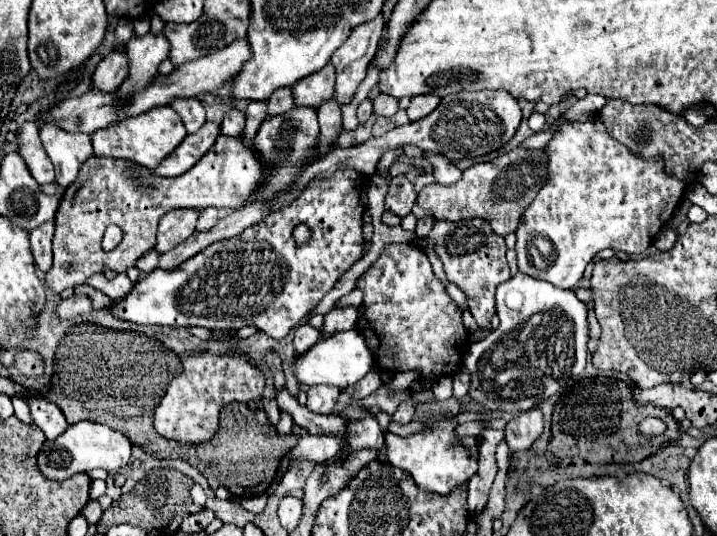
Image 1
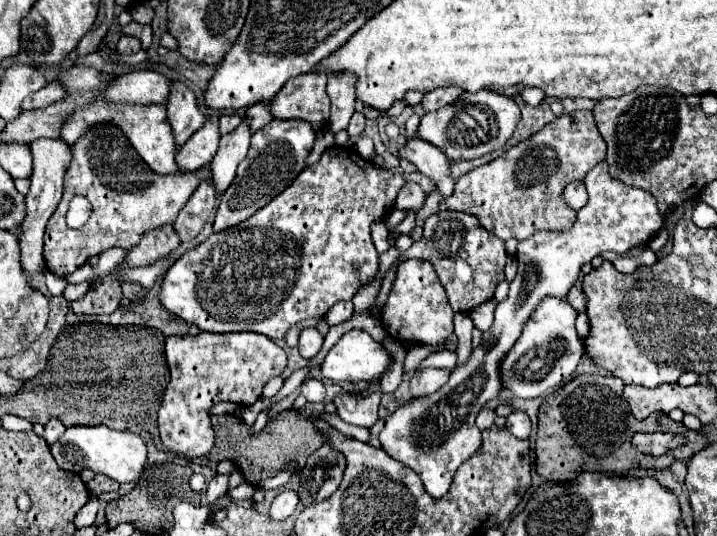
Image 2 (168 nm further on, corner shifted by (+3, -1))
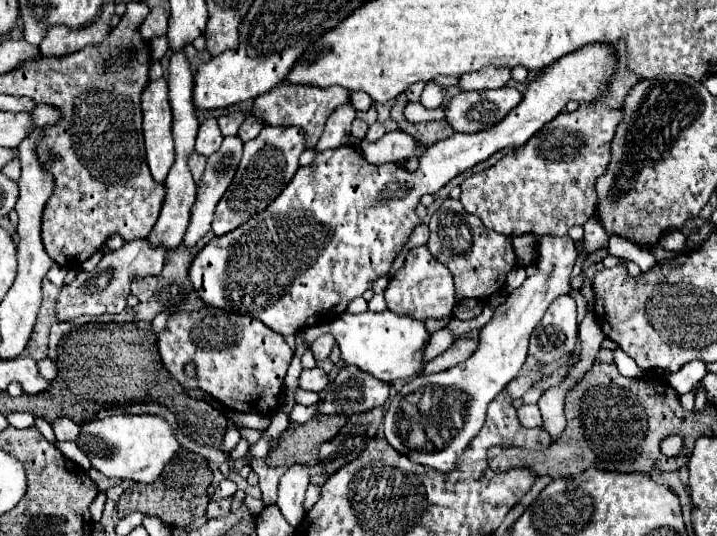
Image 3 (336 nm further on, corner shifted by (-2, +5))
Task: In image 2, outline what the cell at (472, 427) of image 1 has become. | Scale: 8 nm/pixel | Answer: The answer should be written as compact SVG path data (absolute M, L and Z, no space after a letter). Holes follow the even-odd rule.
M482 408L480 410L480 414L478 414L478 428L480 430L486 430L486 428L490 428L492 426L492 422L494 422L494 418L496 418L496 414L494 414L494 408Z

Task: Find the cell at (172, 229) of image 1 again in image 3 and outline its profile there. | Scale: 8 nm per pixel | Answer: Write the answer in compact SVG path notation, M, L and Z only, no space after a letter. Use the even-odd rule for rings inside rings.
M137 238L125 242L119 250L113 250L101 258L101 262L91 272L79 272L77 278L67 284L57 300L59 320L73 320L81 314L119 314L127 306L131 280L137 276L159 276L169 250L165 246L153 246L147 238Z

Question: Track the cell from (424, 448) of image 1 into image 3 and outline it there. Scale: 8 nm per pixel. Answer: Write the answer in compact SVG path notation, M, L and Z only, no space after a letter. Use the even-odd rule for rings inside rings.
M597 214L585 222L581 252L577 252L577 246L571 238L541 236L537 242L537 272L527 278L517 290L513 290L507 296L505 304L495 308L493 318L479 332L479 346L473 356L445 372L429 376L419 374L413 382L405 384L401 392L395 394L395 398L389 402L383 418L387 442L413 462L435 468L441 474L453 472L467 444L479 434L489 402L519 374L527 358L531 332L537 328L549 302L563 294L571 296L573 286L569 278L575 262L581 256L589 256L603 246L607 246L607 232ZM413 398L417 398L417 404L407 402Z

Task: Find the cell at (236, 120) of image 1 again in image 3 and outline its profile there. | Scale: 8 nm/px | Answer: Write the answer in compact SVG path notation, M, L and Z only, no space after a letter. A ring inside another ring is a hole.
M233 112L233 114L223 114L217 118L219 120L219 128L223 136L235 136L241 128L241 122L245 120L243 112Z

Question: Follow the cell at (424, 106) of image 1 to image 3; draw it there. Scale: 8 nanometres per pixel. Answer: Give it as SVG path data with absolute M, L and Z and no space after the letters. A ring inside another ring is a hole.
M479 70L479 72L469 72L459 76L459 88L463 92L467 90L487 90L487 88L501 88L509 82L511 72L509 70Z

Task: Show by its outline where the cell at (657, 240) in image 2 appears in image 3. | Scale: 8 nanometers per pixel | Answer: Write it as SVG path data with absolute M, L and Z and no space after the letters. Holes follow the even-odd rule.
M669 230L661 236L659 244L665 248L665 250L683 250L685 248L685 236L679 232L679 230Z

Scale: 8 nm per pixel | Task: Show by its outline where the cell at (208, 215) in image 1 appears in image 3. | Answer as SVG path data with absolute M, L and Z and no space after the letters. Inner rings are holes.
M193 154L193 156L191 156L189 166L191 166L191 172L193 172L195 184L201 182L201 174L203 174L203 170L205 170L205 164L207 164L207 158L203 158L201 154Z

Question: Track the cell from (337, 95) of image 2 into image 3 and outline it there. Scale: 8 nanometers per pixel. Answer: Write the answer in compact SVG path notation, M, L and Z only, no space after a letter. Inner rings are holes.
M345 102L339 106L331 116L325 126L323 136L319 138L315 150L323 152L327 148L339 148L339 146L349 146L349 132L351 132L351 122L355 120L355 108L351 102Z

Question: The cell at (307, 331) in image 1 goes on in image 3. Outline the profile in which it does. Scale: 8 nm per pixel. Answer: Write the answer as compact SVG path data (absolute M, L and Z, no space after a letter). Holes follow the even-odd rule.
M323 334L323 336L319 336L319 338L311 344L311 352L313 352L313 356L315 356L317 360L327 360L333 344L335 344L335 338L333 338L331 334Z

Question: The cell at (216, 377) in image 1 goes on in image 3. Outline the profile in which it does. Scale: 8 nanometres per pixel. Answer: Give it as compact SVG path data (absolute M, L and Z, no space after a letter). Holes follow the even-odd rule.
M201 308L193 314L173 314L165 330L159 332L157 344L165 368L181 382L181 386L203 388L209 396L237 412L265 414L269 410L269 414L273 414L277 410L293 350L281 334L273 332L263 322L241 314ZM187 362L195 362L199 368L197 380L189 380L183 374Z

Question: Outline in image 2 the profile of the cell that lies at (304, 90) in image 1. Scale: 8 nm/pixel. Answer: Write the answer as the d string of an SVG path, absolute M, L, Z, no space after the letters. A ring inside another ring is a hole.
M314 72L304 76L294 76L268 102L268 108L274 118L306 120L316 132L320 132L330 116L326 76Z

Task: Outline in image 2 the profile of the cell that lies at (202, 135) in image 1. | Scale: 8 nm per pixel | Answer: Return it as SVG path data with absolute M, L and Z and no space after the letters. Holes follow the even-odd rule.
M208 118L206 124L176 154L176 164L188 172L196 172L202 166L208 166L216 154L218 140L218 118Z

